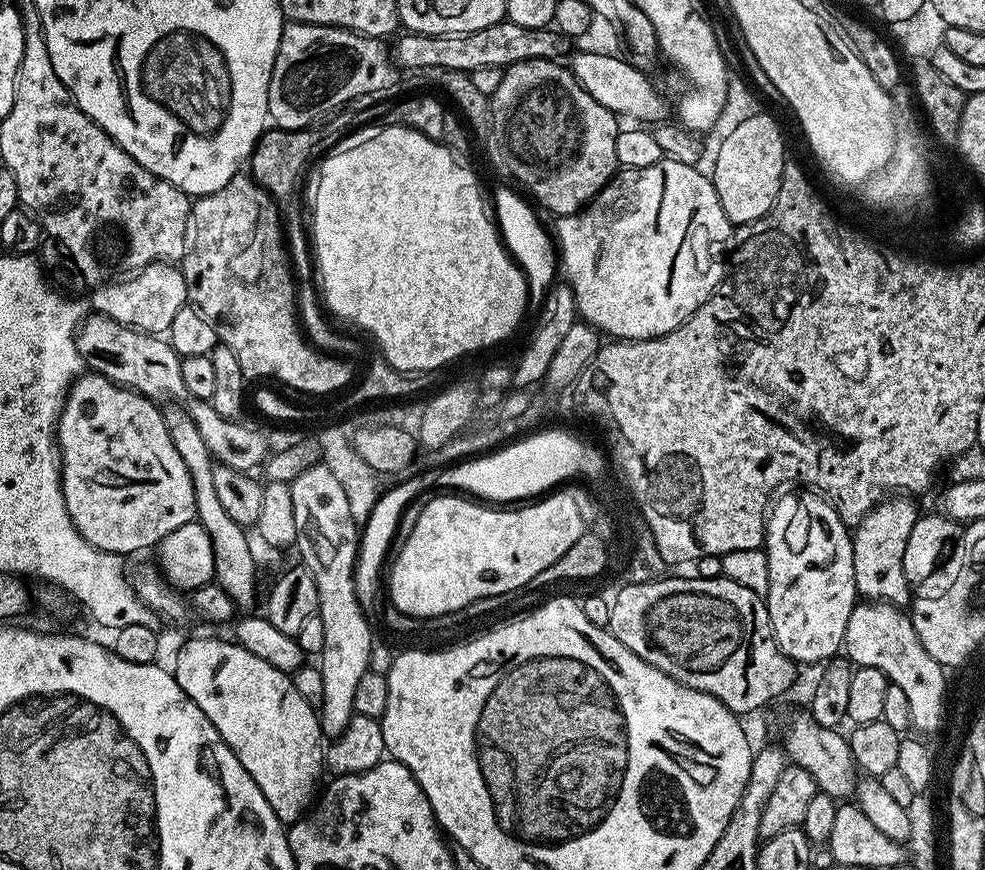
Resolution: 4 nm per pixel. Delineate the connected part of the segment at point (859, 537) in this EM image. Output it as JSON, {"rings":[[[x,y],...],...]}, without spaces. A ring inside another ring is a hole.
{"rings":[[[904,494],[885,498],[855,525],[852,532],[854,582],[857,593],[865,601],[904,606],[913,599],[914,592],[911,592],[904,573],[906,542],[910,542],[910,530],[914,530],[918,519],[916,504],[912,500],[915,499]]]}

